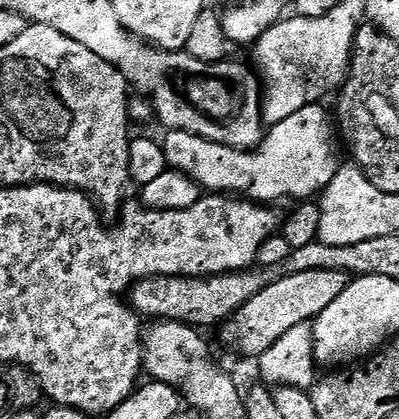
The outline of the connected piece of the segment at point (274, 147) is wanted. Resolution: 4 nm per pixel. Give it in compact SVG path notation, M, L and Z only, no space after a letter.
M321 103L309 104L304 106L304 110L296 110L296 114L284 118L284 122L269 125L268 131L253 150L220 145L192 133L167 131L166 140L164 139L166 163L173 171L183 172L185 176L192 177L203 190L210 194L237 194L239 197L261 202L267 206L273 205L275 203L273 200L286 200L289 196L294 202L317 197L322 189L328 186L328 182L340 167L338 156L334 153L336 124L331 113L329 116L322 107Z

